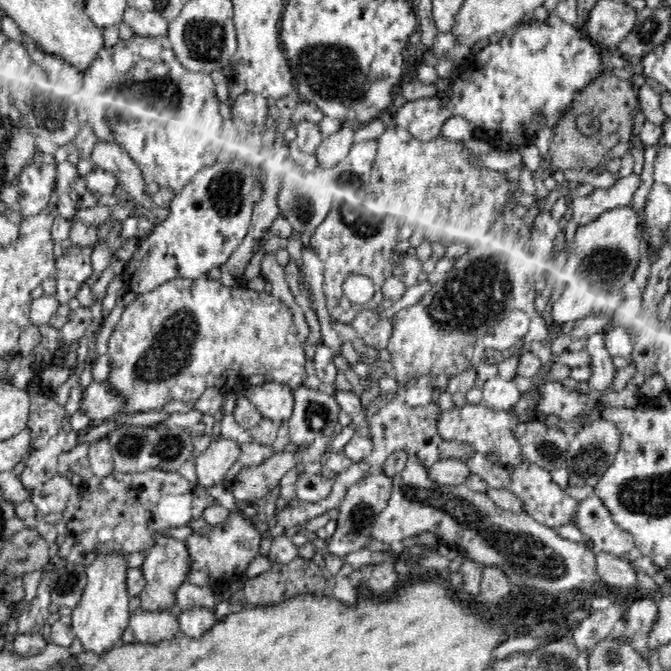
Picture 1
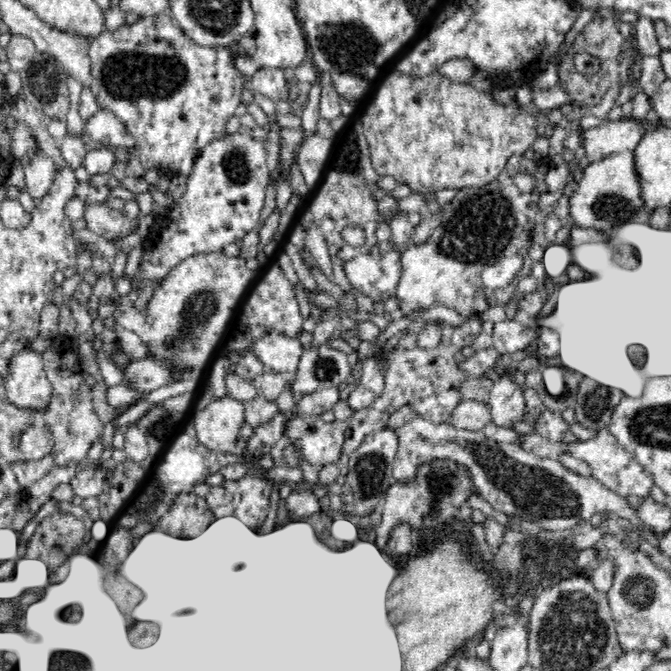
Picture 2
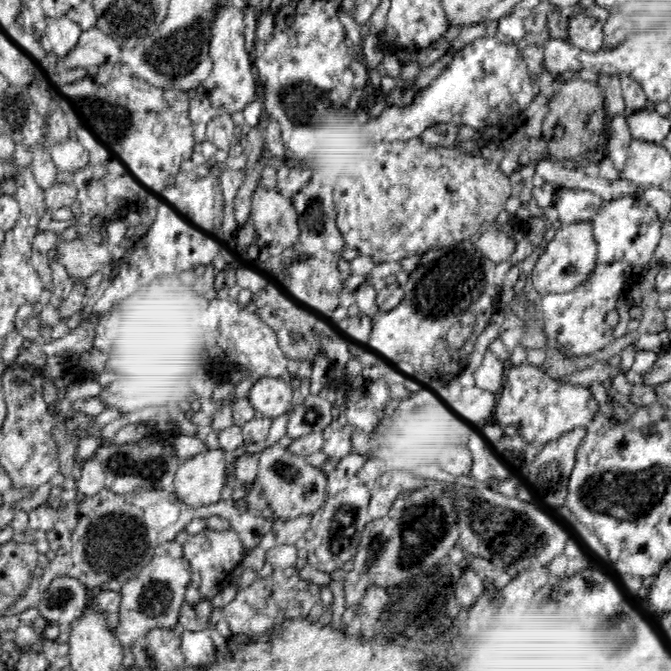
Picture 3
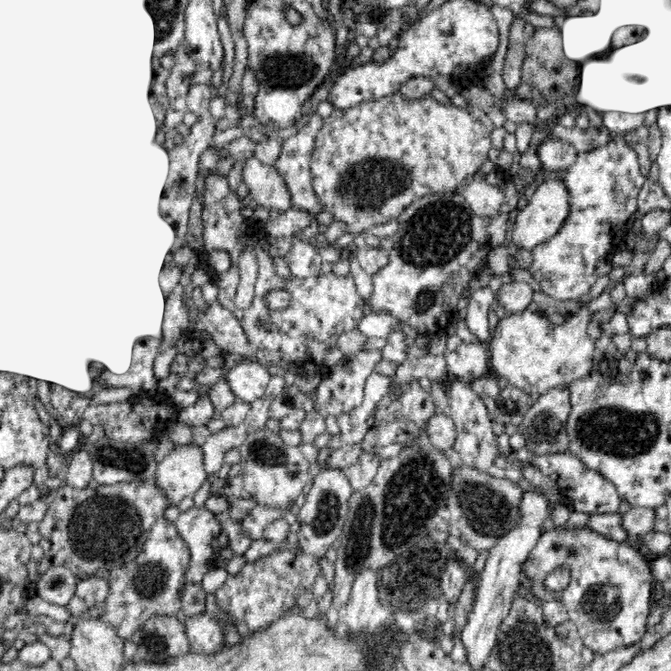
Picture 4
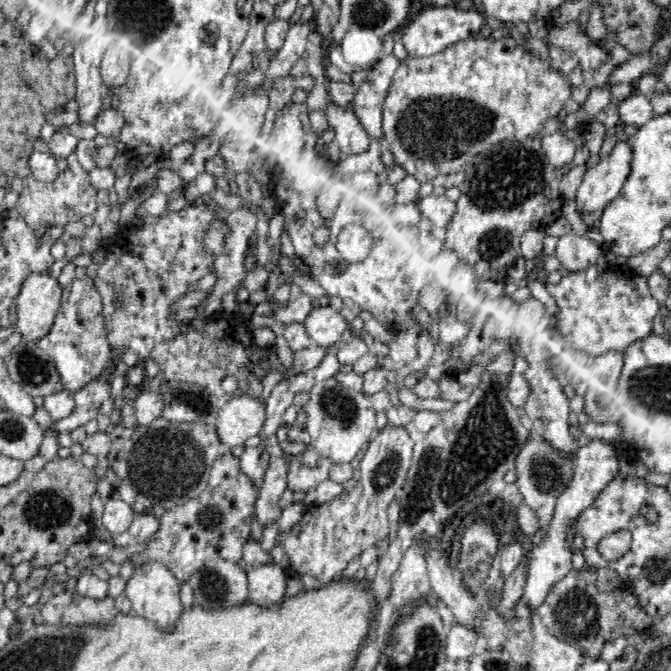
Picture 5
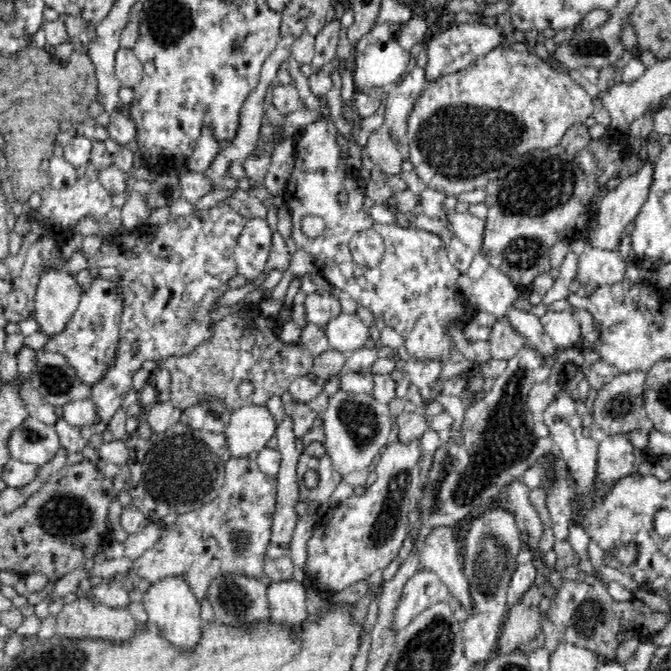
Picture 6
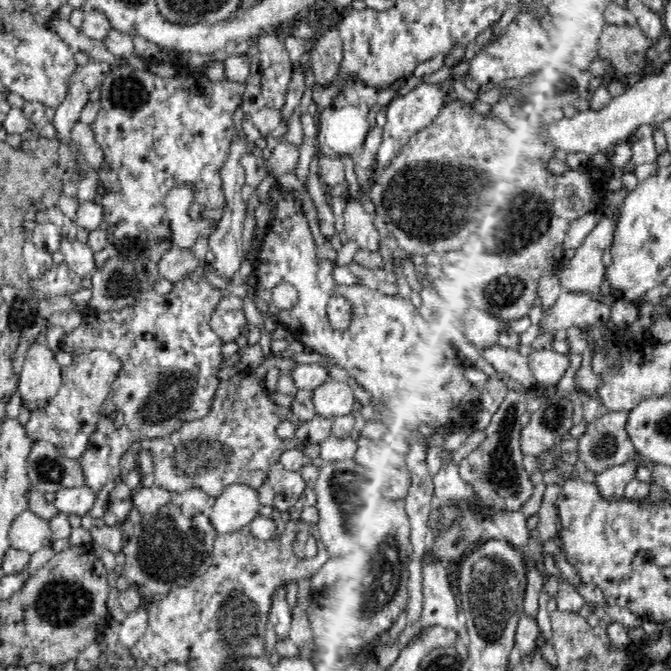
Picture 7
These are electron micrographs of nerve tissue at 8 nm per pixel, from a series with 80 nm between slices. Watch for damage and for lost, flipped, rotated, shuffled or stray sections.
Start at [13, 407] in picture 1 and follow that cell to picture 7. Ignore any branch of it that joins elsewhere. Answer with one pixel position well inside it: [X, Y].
[39, 382]

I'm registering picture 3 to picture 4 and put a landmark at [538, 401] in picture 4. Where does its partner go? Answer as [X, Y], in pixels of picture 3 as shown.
[540, 457]

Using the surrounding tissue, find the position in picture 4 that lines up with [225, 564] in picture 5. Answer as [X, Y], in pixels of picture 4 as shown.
[168, 626]

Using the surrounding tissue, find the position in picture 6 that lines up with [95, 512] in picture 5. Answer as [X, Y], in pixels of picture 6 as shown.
[111, 515]

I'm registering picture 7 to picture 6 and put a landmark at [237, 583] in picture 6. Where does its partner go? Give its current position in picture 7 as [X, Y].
[238, 655]

